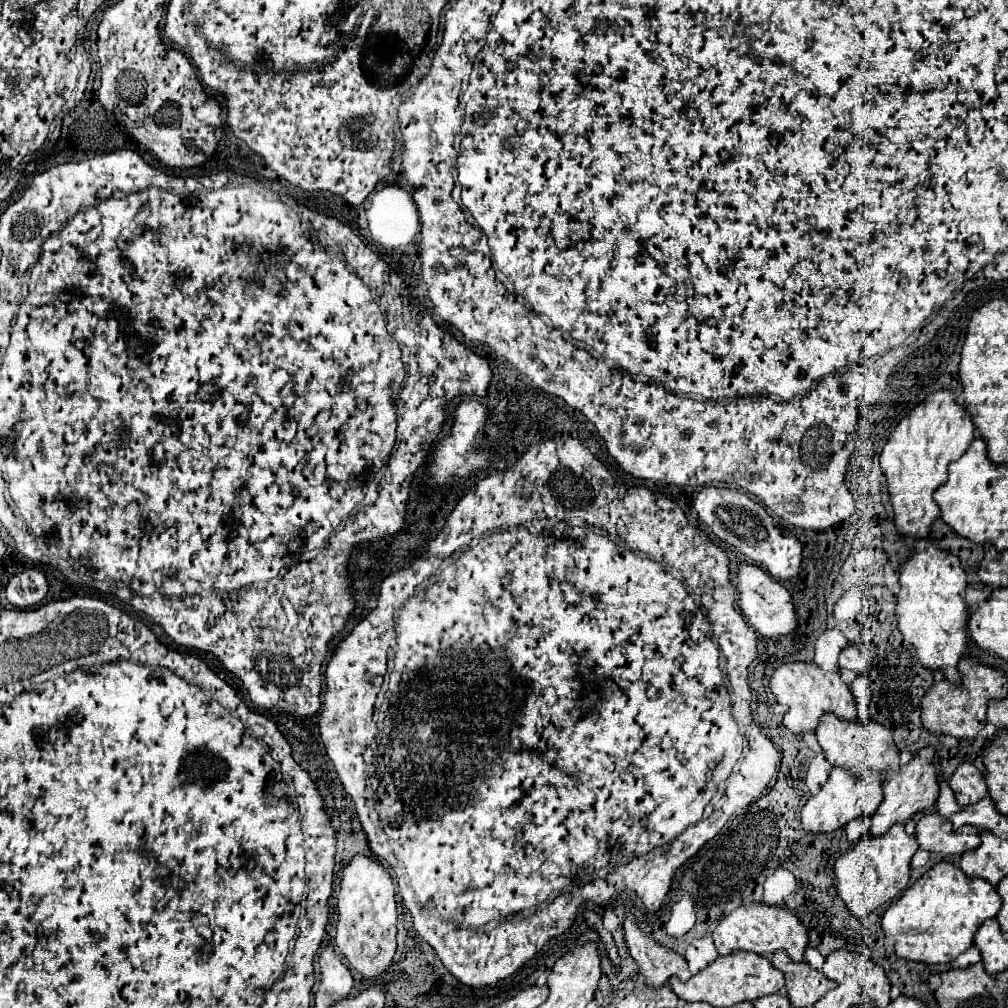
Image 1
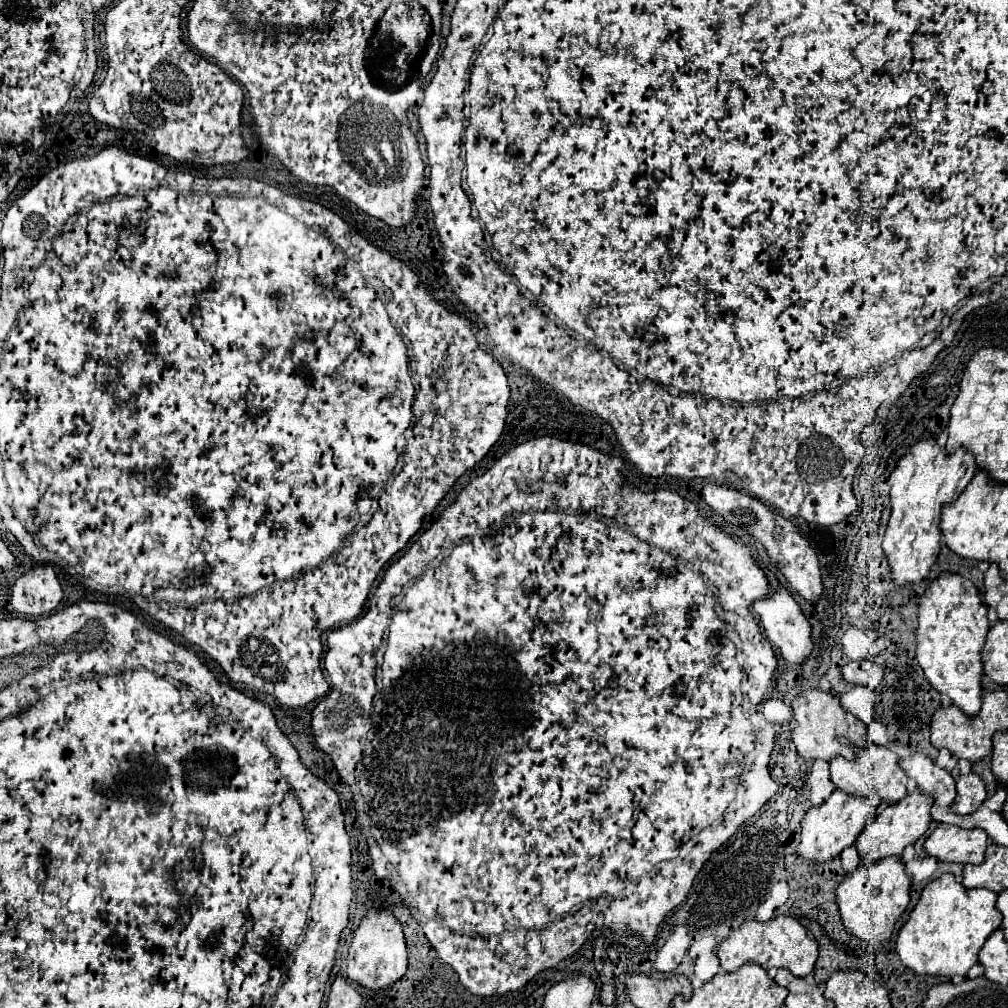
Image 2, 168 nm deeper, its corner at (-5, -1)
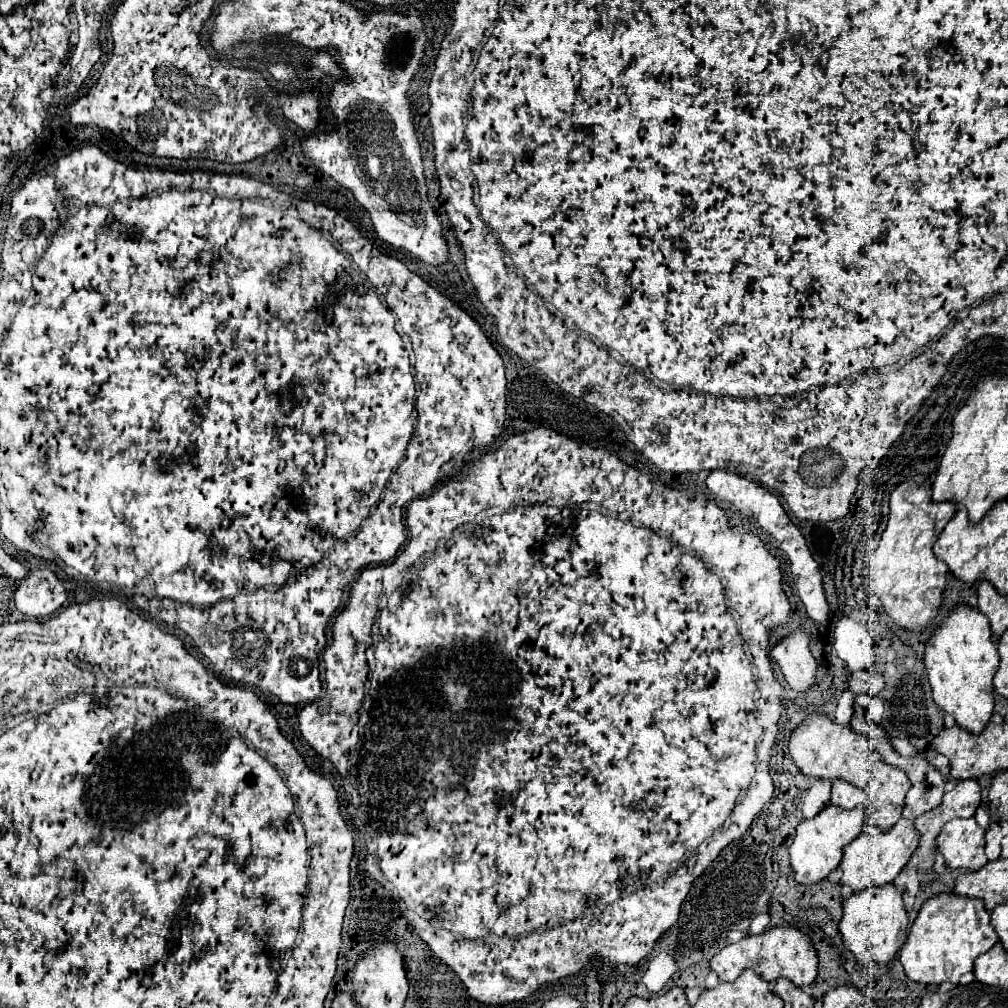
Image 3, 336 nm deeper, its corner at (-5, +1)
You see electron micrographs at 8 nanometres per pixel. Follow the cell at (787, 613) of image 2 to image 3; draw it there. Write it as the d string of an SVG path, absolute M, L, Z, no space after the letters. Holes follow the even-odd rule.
M798 630L770 650L770 658L778 666L784 682L796 692L806 692L814 686L816 662L808 650L808 642L810 636Z

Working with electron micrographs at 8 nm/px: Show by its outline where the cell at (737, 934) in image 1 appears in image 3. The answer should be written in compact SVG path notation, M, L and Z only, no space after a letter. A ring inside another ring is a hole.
M778 926L778 928L766 930L760 936L746 936L740 942L728 944L710 960L710 968L712 968L712 972L716 972L720 976L722 982L732 982L742 974L742 970L750 968L766 982L774 982L778 978L788 978L798 988L806 988L810 984L814 984L814 980L816 980L818 958L816 958L816 950L810 944L806 934L802 934L796 928Z

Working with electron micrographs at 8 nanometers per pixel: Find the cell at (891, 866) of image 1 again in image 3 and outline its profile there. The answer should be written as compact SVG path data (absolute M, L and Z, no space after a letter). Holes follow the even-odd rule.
M886 884L882 888L852 894L848 900L844 900L844 916L838 924L838 930L842 934L844 946L856 956L858 964L890 966L906 942L908 930L908 914L904 910L902 890L898 890L894 884Z

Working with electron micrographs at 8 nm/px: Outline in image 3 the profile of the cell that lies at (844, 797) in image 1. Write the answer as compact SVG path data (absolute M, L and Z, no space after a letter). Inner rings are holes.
M836 806L824 808L816 818L804 820L798 824L796 838L790 846L790 866L794 868L794 880L798 884L818 884L832 870L838 868L842 860L842 850L850 844L862 830L864 824L864 808L840 810Z

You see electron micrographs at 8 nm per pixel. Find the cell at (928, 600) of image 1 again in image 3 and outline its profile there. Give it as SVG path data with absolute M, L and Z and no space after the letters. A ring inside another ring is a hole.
M966 604L956 606L956 610L948 616L948 620L936 628L936 632L930 636L930 640L926 642L926 654L924 654L924 664L928 670L928 678L930 678L930 686L932 686L932 698L934 702L950 716L954 716L956 724L972 734L980 734L986 724L990 722L990 716L994 712L994 686L992 686L992 678L996 674L998 668L998 650L996 650L996 642L992 640L992 632L990 632L990 622L984 614L980 614L974 608L968 608Z

